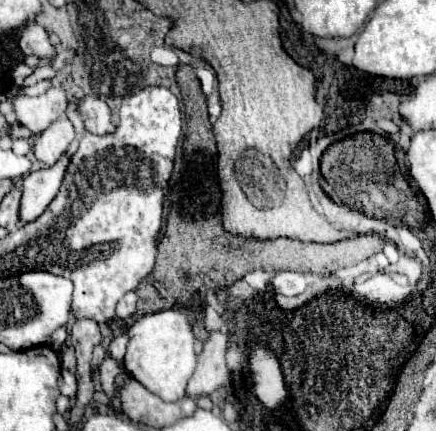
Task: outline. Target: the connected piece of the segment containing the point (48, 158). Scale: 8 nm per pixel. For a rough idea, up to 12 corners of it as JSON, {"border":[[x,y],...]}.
{"border":[[68,117],[56,119],[34,141],[34,155],[54,165],[74,139]]}

